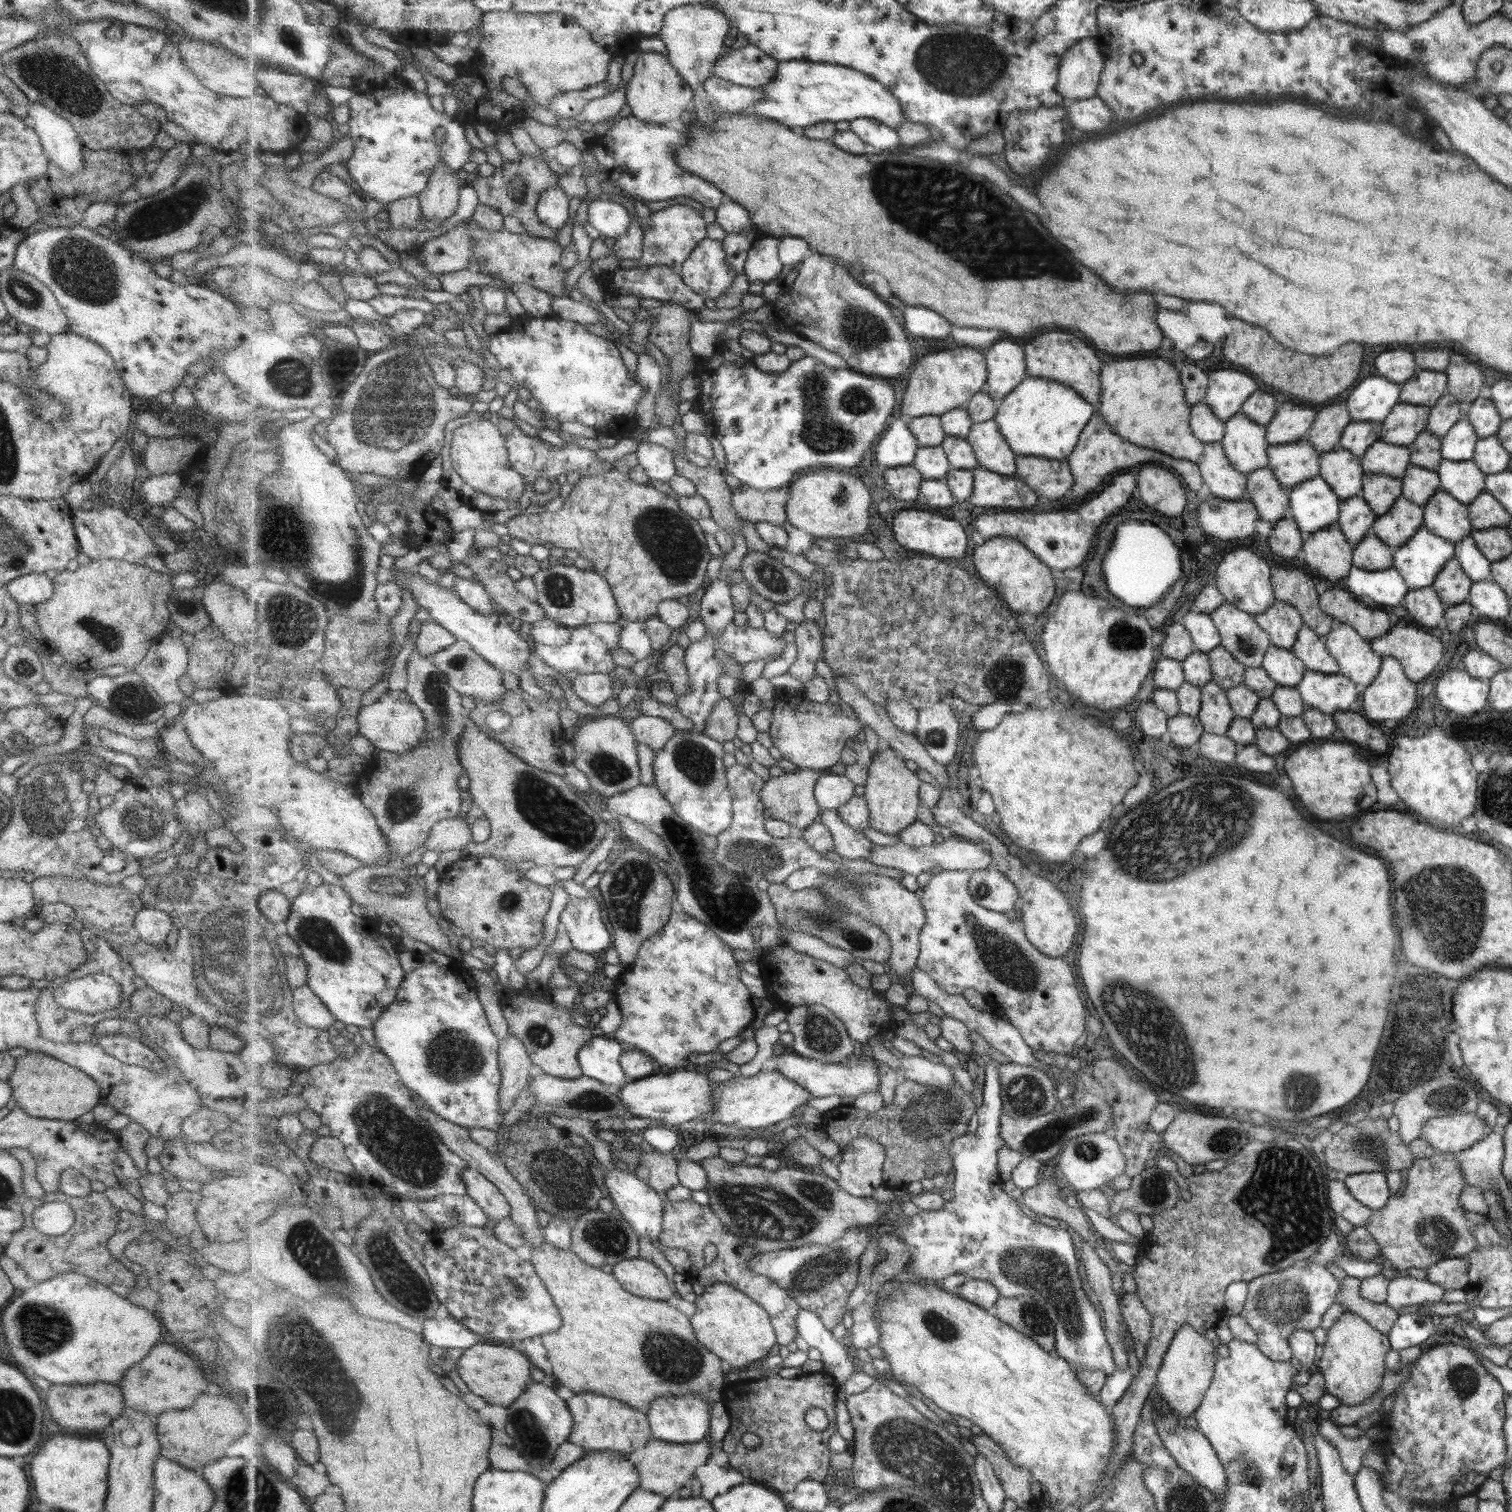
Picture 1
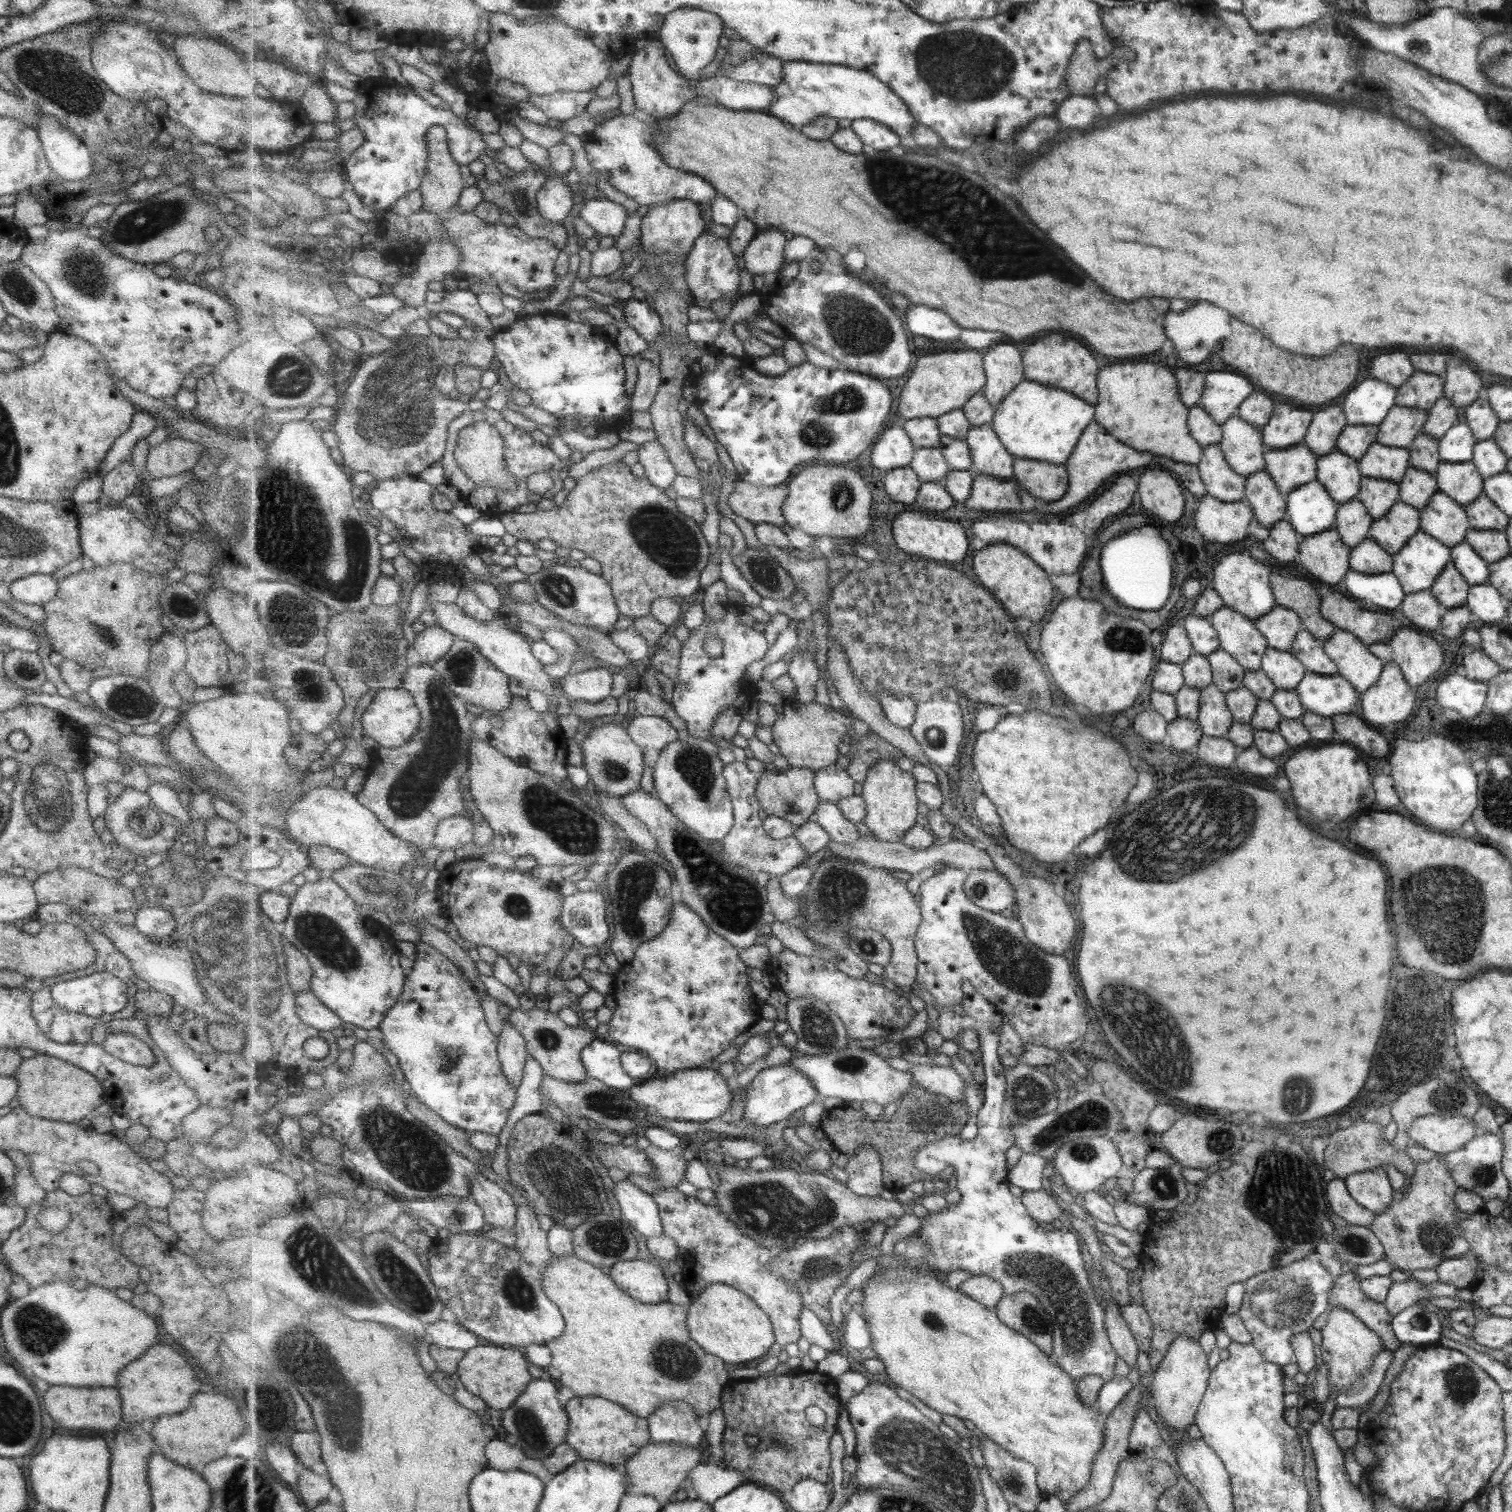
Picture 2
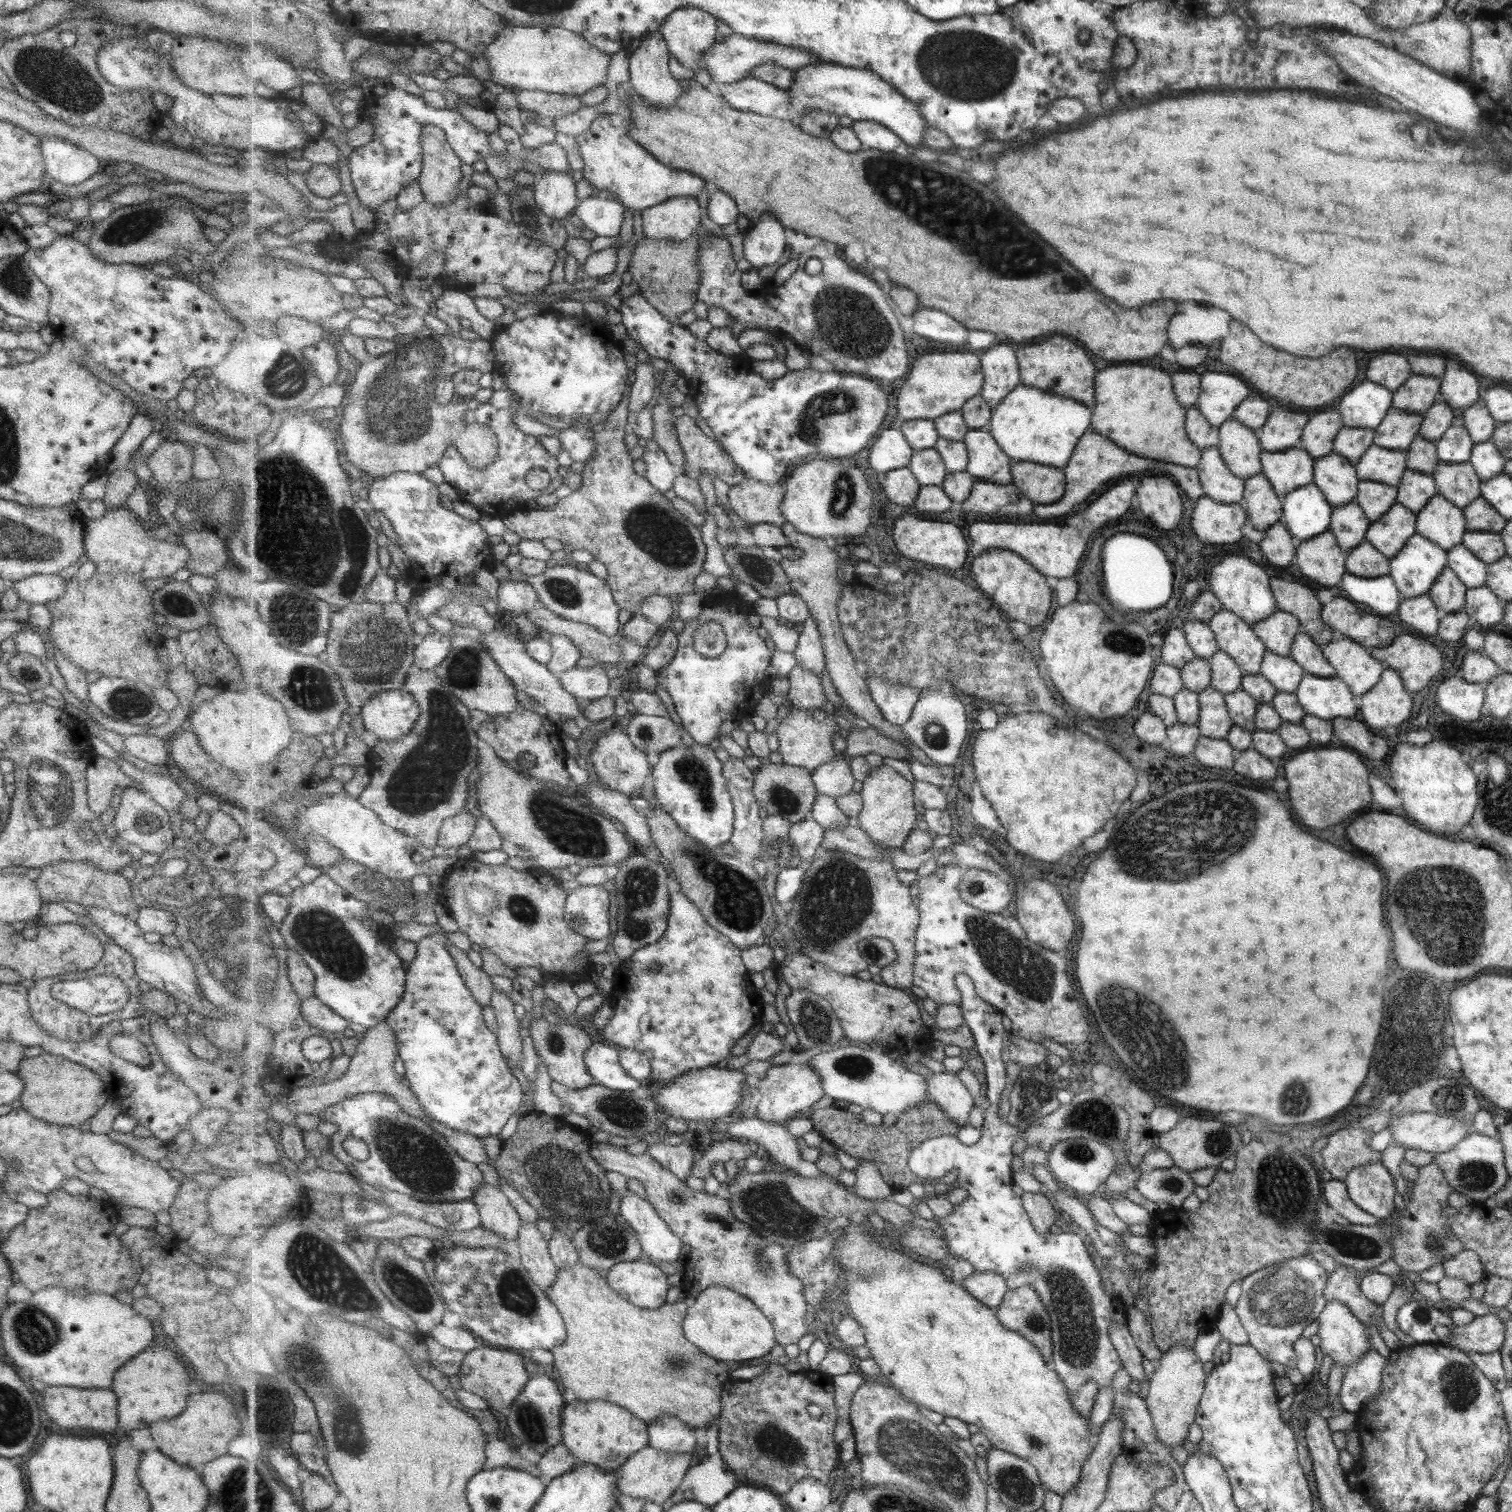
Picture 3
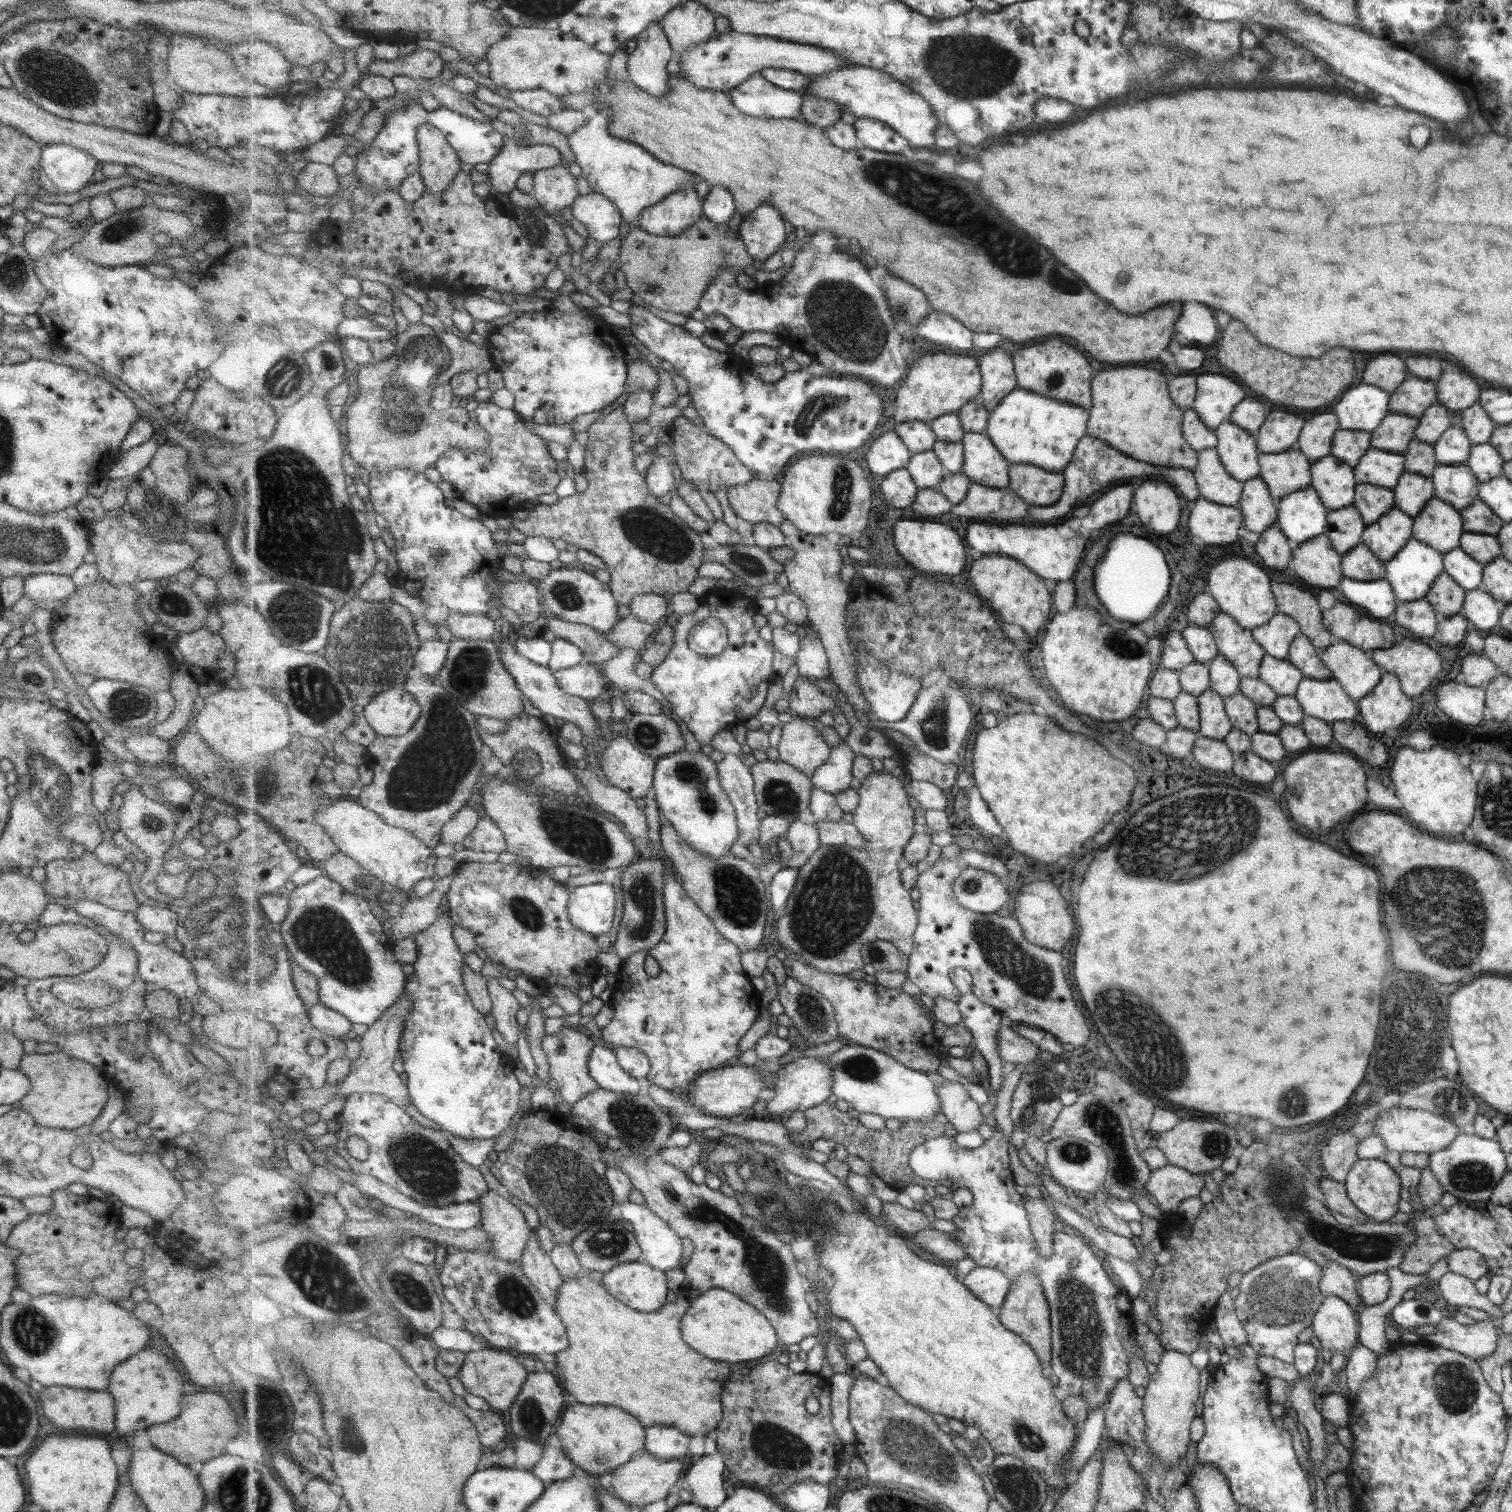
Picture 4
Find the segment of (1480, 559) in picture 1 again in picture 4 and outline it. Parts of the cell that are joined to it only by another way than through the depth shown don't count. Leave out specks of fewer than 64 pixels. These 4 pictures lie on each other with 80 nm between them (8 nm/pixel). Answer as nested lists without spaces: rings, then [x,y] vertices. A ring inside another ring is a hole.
[[[1461,547],[1442,553],[1443,572],[1455,579],[1465,591],[1477,589],[1482,582],[1483,564],[1478,563]]]

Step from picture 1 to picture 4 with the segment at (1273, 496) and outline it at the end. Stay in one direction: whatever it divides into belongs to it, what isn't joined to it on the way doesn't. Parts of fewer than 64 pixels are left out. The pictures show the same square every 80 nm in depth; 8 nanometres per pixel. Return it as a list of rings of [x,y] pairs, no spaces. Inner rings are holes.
[[[1252,478],[1242,484],[1241,500],[1243,528],[1251,532],[1262,533],[1277,522],[1278,507],[1270,494],[1269,487],[1261,478]]]

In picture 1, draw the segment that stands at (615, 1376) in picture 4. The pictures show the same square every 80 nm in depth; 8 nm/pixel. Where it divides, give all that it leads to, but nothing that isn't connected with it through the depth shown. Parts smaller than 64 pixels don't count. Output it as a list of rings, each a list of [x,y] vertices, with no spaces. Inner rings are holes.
[[[545,1241],[541,1246],[532,1247],[531,1262],[538,1275],[550,1290],[562,1314],[563,1326],[551,1334],[543,1336],[549,1350],[549,1358],[555,1368],[555,1376],[567,1384],[573,1393],[591,1391],[611,1398],[623,1398],[636,1409],[649,1412],[651,1403],[659,1397],[695,1393],[710,1403],[723,1402],[723,1368],[721,1358],[715,1356],[698,1339],[692,1326],[692,1319],[669,1302],[640,1297],[628,1291],[613,1273],[603,1272],[583,1262],[571,1250],[559,1250],[554,1244]]]

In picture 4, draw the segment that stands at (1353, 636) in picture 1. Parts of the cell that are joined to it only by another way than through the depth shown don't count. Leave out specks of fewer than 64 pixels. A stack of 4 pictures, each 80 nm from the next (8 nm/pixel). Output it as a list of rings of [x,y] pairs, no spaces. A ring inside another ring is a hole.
[[[1337,640],[1319,651],[1322,662],[1329,670],[1333,671],[1333,678],[1342,685],[1343,690],[1356,702],[1363,699],[1371,689],[1381,680],[1383,670],[1368,655],[1368,652],[1350,643]]]

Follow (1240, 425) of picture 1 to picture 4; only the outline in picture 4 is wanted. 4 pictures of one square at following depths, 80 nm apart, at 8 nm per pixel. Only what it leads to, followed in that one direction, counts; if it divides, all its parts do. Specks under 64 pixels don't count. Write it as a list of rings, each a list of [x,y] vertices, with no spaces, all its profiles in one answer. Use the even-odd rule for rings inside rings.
[[[1223,421],[1214,433],[1217,437],[1214,449],[1231,478],[1249,481],[1261,472],[1261,467],[1257,466],[1257,440],[1242,427]]]

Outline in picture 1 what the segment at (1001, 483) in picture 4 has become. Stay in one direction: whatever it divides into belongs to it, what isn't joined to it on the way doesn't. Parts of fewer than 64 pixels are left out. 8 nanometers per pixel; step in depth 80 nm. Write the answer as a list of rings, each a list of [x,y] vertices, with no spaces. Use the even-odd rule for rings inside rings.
[[[995,419],[974,423],[966,439],[977,453],[981,467],[1002,475],[1017,474],[1018,455],[999,430],[999,423]]]

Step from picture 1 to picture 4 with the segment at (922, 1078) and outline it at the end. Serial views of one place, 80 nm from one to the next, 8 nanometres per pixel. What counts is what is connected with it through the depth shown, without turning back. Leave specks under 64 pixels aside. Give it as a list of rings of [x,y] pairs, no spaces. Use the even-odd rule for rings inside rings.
[[[944,1079],[943,1083],[936,1087],[936,1091],[942,1111],[958,1132],[973,1132],[979,1128],[986,1108],[972,1097],[964,1084]]]

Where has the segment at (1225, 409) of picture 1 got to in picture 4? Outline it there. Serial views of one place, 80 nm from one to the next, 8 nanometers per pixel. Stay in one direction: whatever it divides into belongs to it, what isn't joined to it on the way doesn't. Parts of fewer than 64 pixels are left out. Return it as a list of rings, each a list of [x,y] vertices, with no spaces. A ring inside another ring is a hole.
[[[1201,374],[1196,377],[1196,395],[1192,408],[1199,420],[1214,431],[1223,421],[1230,420],[1235,405],[1241,402],[1243,390],[1229,378],[1219,374]]]

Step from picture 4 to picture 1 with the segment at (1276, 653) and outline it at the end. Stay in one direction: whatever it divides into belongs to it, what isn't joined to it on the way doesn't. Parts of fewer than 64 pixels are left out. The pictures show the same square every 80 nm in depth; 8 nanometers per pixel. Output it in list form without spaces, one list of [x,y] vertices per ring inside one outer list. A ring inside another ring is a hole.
[[[1274,601],[1269,609],[1254,616],[1256,622],[1270,637],[1271,644],[1290,650],[1297,640],[1301,626],[1299,611],[1289,603]]]

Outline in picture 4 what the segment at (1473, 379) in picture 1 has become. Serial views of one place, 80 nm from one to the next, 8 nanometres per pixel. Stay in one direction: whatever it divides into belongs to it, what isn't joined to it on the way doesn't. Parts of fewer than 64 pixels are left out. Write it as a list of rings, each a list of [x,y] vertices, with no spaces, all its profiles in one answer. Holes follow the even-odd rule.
[[[1447,364],[1441,378],[1435,381],[1437,404],[1449,410],[1463,410],[1480,397],[1479,386],[1457,364]]]

